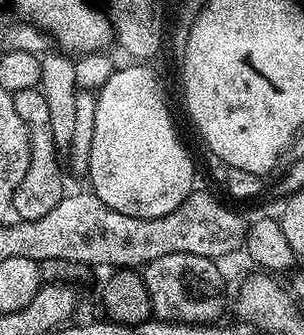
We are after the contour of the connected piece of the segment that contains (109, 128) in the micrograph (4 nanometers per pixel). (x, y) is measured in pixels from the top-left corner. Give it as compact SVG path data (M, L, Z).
M149 66L133 67L137 68L118 67L96 93L95 138L91 138L87 180L93 183L90 184L91 191L107 202L111 210L119 210L119 214L131 214L131 218L163 218L163 214L171 214L171 210L178 208L194 191L193 160L173 129L173 120L161 97L156 74Z

